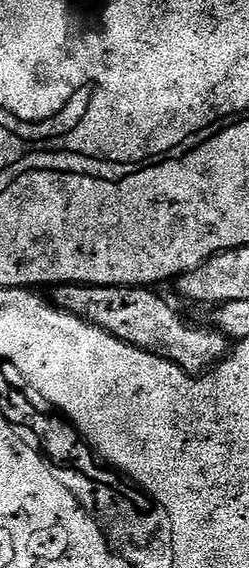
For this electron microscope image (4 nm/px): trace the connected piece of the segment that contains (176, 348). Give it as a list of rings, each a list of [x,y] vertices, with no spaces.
[[[57,285],[50,290],[49,300],[52,305],[56,305],[57,308],[59,308],[61,311],[65,311],[69,315],[73,315],[74,317],[81,319],[82,321],[88,321],[88,323],[91,325],[101,327],[104,331],[111,333],[117,339],[121,339],[125,343],[129,343],[133,347],[137,347],[138,349],[145,351],[149,355],[157,355],[161,359],[172,361],[174,365],[180,365],[181,368],[187,373],[190,373],[192,375],[202,375],[206,373],[207,370],[215,368],[215,366],[218,365],[219,362],[222,361],[229,352],[229,340],[227,336],[219,332],[219,330],[212,327],[210,324],[205,323],[205,325],[199,326],[194,325],[194,323],[191,321],[186,321],[186,319],[183,318],[182,315],[179,314],[178,311],[175,310],[174,307],[171,306],[165,298],[158,297],[155,292],[156,290],[154,288],[144,287],[141,285]]]

